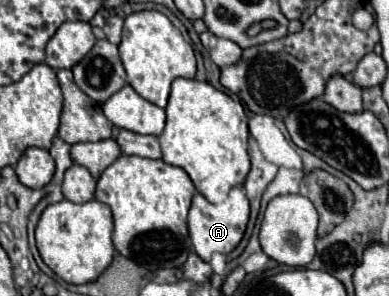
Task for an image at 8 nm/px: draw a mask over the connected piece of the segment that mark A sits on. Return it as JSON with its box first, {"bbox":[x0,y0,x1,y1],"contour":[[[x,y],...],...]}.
{"bbox":[189,187,249,261],"contour":[[[235,187],[229,193],[229,197],[219,205],[209,203],[201,193],[195,193],[191,209],[189,209],[189,237],[191,237],[195,253],[203,261],[211,261],[213,253],[223,253],[223,255],[231,253],[243,239],[247,221],[249,221],[249,201],[247,201],[243,189]]]}

